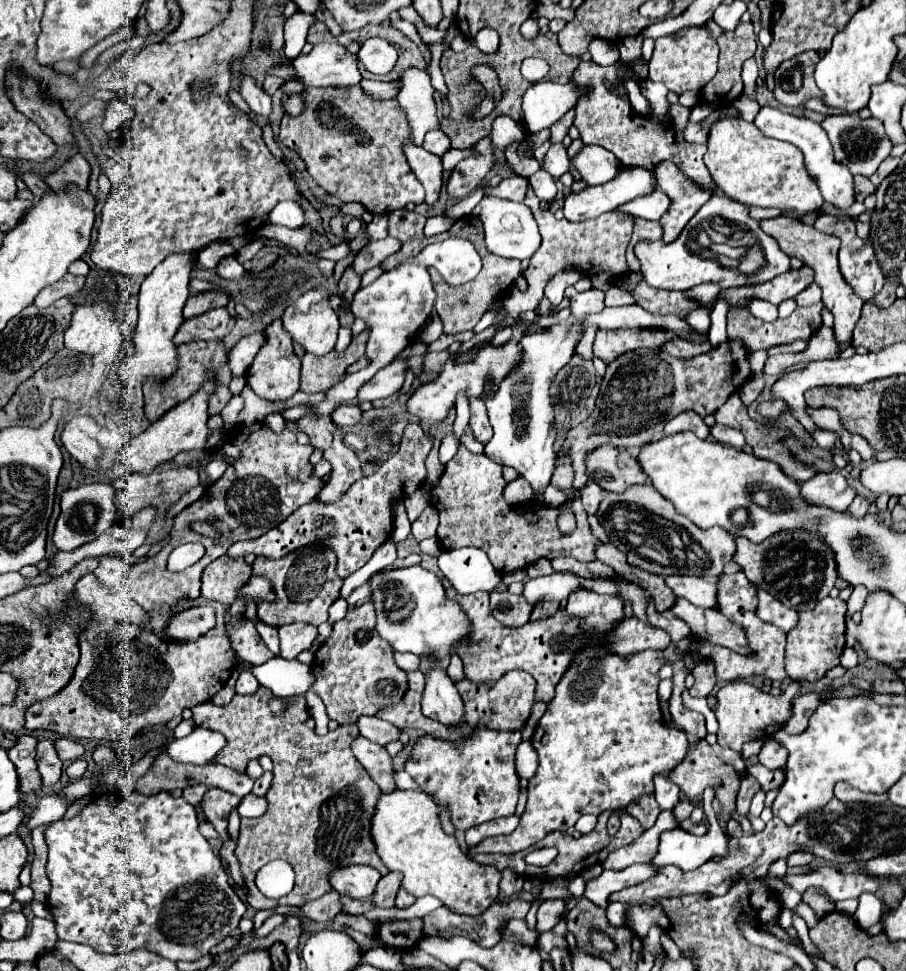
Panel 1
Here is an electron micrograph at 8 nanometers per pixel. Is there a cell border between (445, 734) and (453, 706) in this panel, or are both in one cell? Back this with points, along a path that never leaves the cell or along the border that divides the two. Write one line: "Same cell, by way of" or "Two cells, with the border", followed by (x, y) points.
Two cells, with the border (426, 676), (422, 696), (423, 715), (425, 715), (425, 717), (428, 717), (429, 719), (439, 722), (440, 724), (442, 724), (442, 726), (447, 727)

